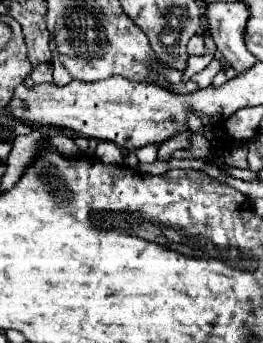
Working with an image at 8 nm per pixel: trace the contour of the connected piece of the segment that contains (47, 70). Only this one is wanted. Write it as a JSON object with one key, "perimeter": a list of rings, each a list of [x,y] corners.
{"perimeter":[[[46,62],[46,64],[40,64],[40,66],[36,66],[32,72],[30,72],[30,76],[32,76],[32,80],[36,82],[36,84],[42,84],[42,82],[50,82],[52,80],[52,66]]]}

